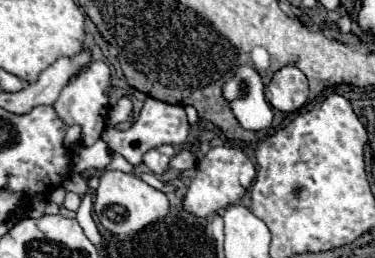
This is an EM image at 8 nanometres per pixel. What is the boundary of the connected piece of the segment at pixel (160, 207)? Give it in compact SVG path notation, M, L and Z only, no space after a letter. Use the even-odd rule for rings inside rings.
M101 171L99 181L101 183L97 187L97 197L95 197L95 203L93 203L95 215L99 217L101 225L107 231L111 231L113 235L117 235L121 239L127 239L127 235L139 233L147 225L163 221L165 215L171 209L167 195L153 189L151 185L147 185L137 175L129 175L129 173L123 173L123 171Z

